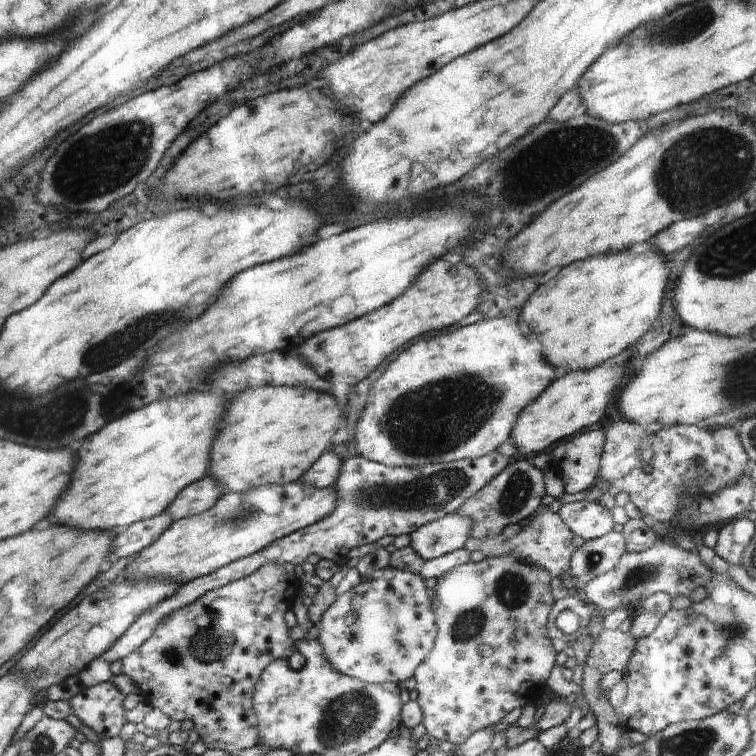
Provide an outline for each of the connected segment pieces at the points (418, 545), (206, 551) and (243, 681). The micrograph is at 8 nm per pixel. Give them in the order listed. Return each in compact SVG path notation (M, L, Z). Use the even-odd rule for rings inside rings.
M452 513L420 526L410 535L410 546L425 561L450 554L464 547L470 538L472 523L468 517Z
M300 480L282 486L273 484L259 486L242 494L225 491L221 498L212 505L212 508L206 512L172 521L170 526L163 530L153 543L143 548L140 556L131 562L131 568L134 568L133 576L127 579L134 578L138 581L183 585L189 580L206 576L228 563L250 556L271 545L276 539L288 536L290 533L305 529L307 526L321 521L325 516L334 512L338 499L339 495L335 484L332 487L318 489Z
M266 563L258 570L255 570L250 576L235 580L228 583L222 588L205 592L200 598L197 598L192 604L173 612L168 615L157 626L154 634L147 638L136 650L133 650L127 657L121 660L123 673L129 676L135 686L139 688L139 694L144 698L144 702L150 704L152 708L161 708L168 713L173 720L192 720L194 729L198 732L200 740L203 740L209 749L220 749L227 754L233 754L235 750L246 750L252 746L260 745L259 726L253 709L253 694L255 684L270 663L278 658L288 658L292 653L294 642L288 639L288 631L286 626L286 611L294 604L295 598L298 596L299 590L303 586L303 581L296 577L292 563Z

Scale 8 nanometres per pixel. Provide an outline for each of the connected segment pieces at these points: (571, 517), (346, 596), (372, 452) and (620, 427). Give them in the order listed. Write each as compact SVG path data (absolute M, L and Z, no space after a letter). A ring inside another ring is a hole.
M575 501L563 504L559 509L560 518L576 536L589 541L604 536L614 528L612 515L600 503Z
M386 567L375 570L370 576L361 577L360 584L356 588L348 590L344 594L335 598L331 607L322 615L321 622L313 629L313 636L318 640L319 645L323 648L326 660L340 673L354 677L355 679L370 684L382 684L387 682L404 682L408 678L412 678L415 670L422 660L428 656L428 652L432 650L434 638L436 638L436 619L432 602L426 593L426 584L419 574L411 573L407 570L400 570L394 567Z
M510 317L482 319L474 324L452 330L452 332L446 332L446 334L426 338L426 340L418 340L418 342L414 342L407 350L396 356L388 364L381 376L373 382L371 394L368 395L366 406L355 426L354 438L356 439L357 452L361 457L369 461L389 467L421 467L430 463L449 463L462 459L477 459L481 455L496 451L498 446L506 442L518 414L526 405L534 402L554 378L555 368L542 354L541 344L523 335L518 320L515 321Z
M626 418L614 422L605 435L598 478L611 484L624 478L638 466L641 444L650 433L661 428L659 424L652 422L647 427L643 427Z

